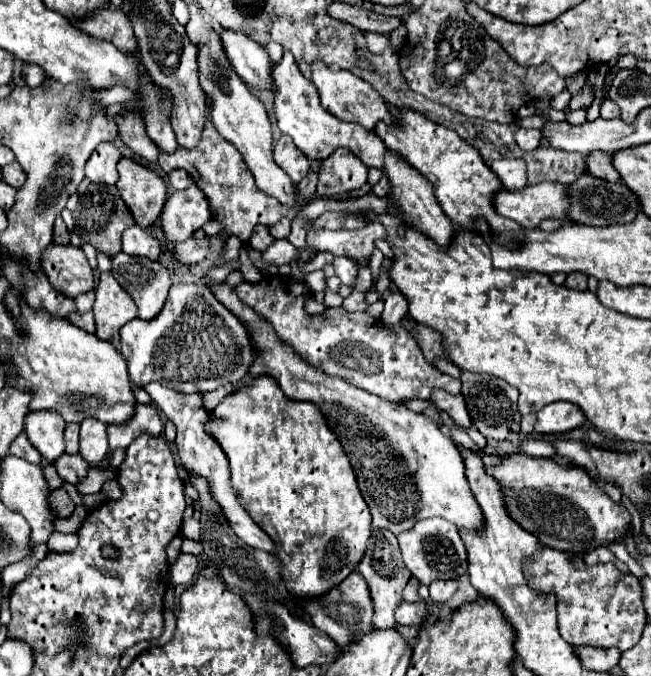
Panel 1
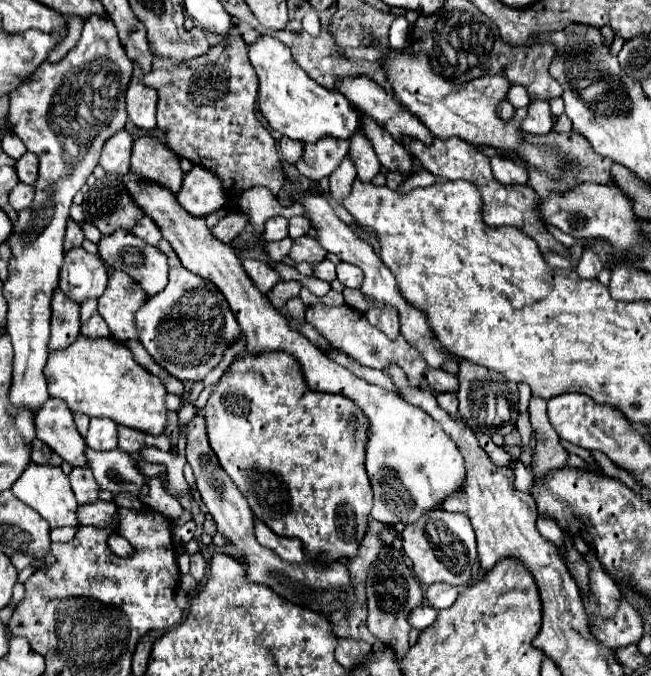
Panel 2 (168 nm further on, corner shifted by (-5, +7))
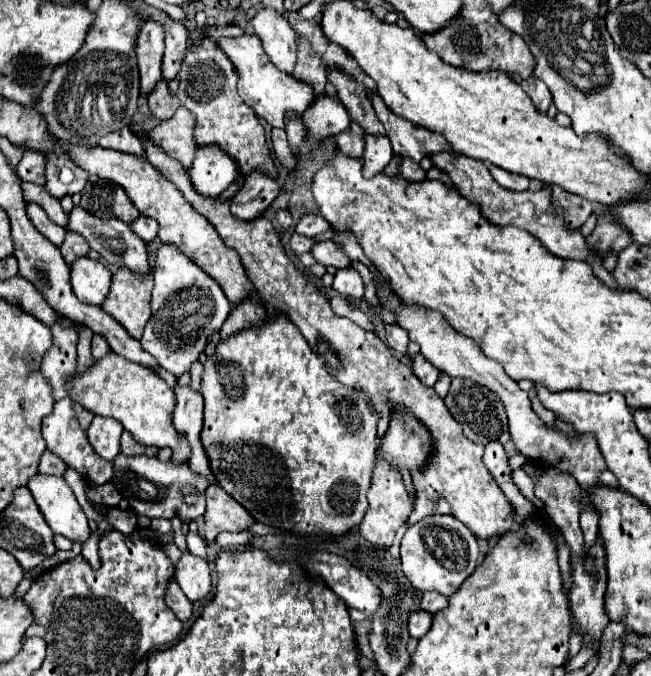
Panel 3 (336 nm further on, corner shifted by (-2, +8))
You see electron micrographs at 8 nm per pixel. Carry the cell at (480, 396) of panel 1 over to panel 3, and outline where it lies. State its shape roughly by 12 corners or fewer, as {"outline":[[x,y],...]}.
{"outline":[[468,378],[444,402],[476,444],[508,430],[502,402]]}

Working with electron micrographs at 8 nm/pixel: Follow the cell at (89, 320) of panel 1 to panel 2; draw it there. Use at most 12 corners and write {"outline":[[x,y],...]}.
{"outline":[[99,313],[81,325],[81,335],[109,337],[109,327]]}

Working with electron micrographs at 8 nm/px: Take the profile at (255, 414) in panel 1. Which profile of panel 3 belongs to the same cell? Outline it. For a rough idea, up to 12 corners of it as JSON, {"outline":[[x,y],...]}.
{"outline":[[284,314],[206,358],[212,474],[258,522],[342,536],[378,414]]}

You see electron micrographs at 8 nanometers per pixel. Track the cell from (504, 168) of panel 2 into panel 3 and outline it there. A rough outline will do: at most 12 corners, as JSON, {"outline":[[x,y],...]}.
{"outline":[[498,166],[488,170],[508,190],[528,190],[530,180]]}

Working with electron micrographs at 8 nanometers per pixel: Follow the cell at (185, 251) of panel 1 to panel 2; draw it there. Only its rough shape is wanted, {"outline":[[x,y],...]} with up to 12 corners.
{"outline":[[239,211],[225,217],[211,229],[215,239],[231,241],[247,225]]}

